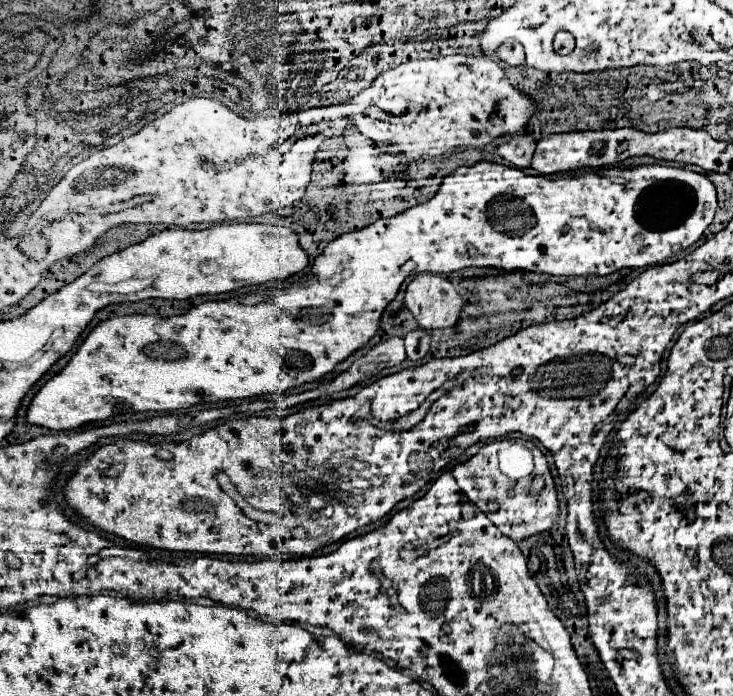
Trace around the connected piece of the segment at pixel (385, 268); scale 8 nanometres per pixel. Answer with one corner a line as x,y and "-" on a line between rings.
478,162
470,168
462,166
454,174
446,176
440,184
440,190
436,192
434,198
428,202
422,202
394,218
378,220
368,228
354,230
348,234
342,234
340,238
332,240
320,256
316,256
312,264
312,272
300,282
290,286
288,290
264,290
258,296
252,294
246,298
230,298
222,302
204,302
190,312
182,316
172,316
172,318
160,318
160,316
116,316
110,320
100,322
84,340
84,344
78,348
78,352
72,356
72,360
66,364
62,372
58,372
52,380
48,380
40,392
32,398
32,404
28,408
28,422
36,426
44,426
48,430
64,432
64,430
76,430
84,424
90,422
100,422
108,420
110,416
120,413
133,412
170,412
180,410
180,408
190,408
200,402
214,404
218,400
244,400
244,398
254,398
262,394
284,394
292,388
298,388
306,382
316,382
330,374
342,360
346,360
350,354
354,354
358,348
366,346
370,338
376,336
380,328
380,318
384,308
396,298
402,282
408,276
422,274
422,272
432,272
432,274
450,274
468,266
480,266
480,268
498,268
506,272
514,270
526,270
526,272
544,272
544,274
554,274
554,276
580,276
580,274
596,274
596,276
608,276
616,270
622,268
642,268
650,264
658,264
672,254
678,254
698,242
704,234
704,230
710,226
712,218
716,212
716,188
714,184
698,172
690,172
684,168
672,168
672,166
638,166
638,168
608,168
604,176
596,172
584,172
584,174
560,174
558,176
526,176
522,170
504,166
504,164
494,164
494,162

